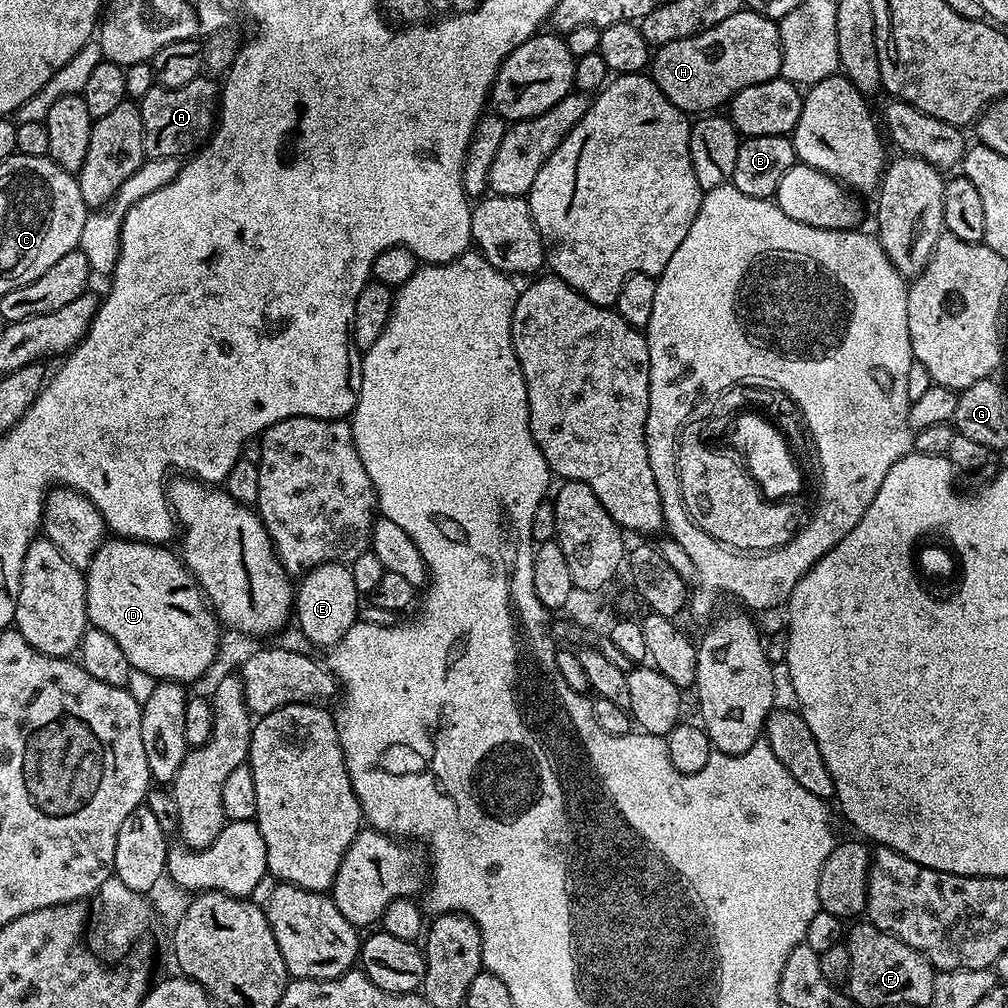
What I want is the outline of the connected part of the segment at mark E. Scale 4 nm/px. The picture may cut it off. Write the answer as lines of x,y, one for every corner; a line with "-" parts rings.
322,562
299,577
294,588
294,624
312,644
330,650
358,622
362,593
354,586
351,567
338,562

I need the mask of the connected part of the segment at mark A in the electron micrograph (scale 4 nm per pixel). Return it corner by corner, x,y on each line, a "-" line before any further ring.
204,74
195,76
186,86
153,86
138,103
144,131
144,155
150,160
171,156
184,158
195,153
218,123
218,84

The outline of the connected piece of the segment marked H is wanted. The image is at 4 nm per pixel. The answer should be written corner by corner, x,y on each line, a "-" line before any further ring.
741,10
738,14
730,14
726,22
718,22
718,26
710,26
710,30
694,34
690,38
682,38
678,42
661,44
655,49
650,60
652,81
678,106
685,114
708,114
729,103
732,97
739,94
746,86
761,84
767,80
777,79
781,75
783,46
780,44
777,21
767,20
762,14

